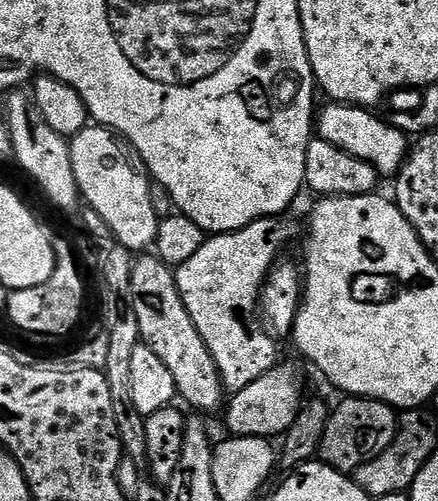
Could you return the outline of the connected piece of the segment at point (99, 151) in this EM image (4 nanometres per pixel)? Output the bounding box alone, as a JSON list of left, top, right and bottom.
[70,126,160,254]

